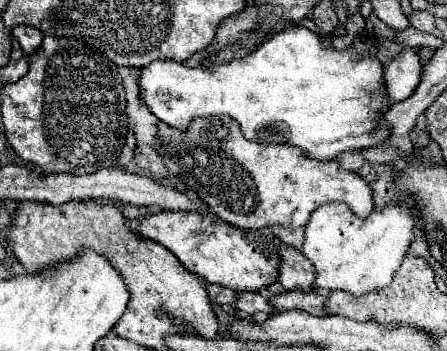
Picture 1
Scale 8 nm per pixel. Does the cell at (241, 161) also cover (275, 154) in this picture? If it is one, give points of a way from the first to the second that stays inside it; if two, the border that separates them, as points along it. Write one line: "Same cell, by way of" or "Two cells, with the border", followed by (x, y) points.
Same cell, by way of (260, 160)

